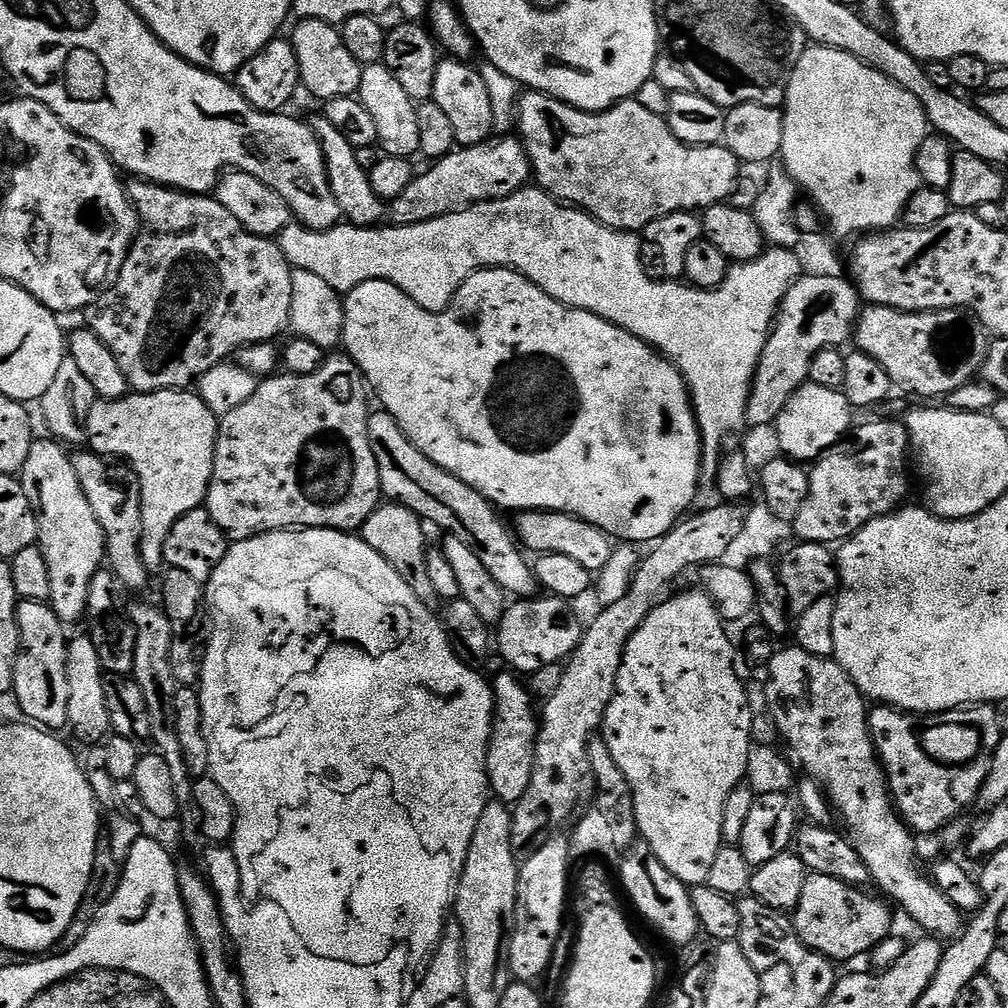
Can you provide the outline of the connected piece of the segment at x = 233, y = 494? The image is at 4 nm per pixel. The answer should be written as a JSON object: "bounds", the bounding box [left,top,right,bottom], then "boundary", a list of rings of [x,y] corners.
{"bounds":[206,354,382,541],"boundary":[[[339,354],[333,358],[325,359],[324,364],[314,372],[314,374],[306,374],[305,376],[290,376],[287,374],[273,374],[267,378],[261,379],[256,386],[254,398],[250,398],[242,406],[238,406],[238,410],[234,410],[231,414],[219,417],[218,427],[216,429],[216,449],[214,450],[214,470],[212,471],[212,481],[208,487],[208,499],[206,507],[210,518],[214,518],[214,522],[218,522],[218,526],[223,530],[229,541],[249,540],[255,536],[261,536],[267,532],[278,532],[281,530],[299,530],[301,528],[332,528],[336,532],[355,533],[357,530],[363,529],[366,518],[370,518],[370,514],[374,514],[374,510],[380,507],[382,503],[382,493],[380,491],[380,479],[378,478],[378,462],[374,462],[374,450],[370,450],[370,434],[368,433],[368,417],[370,415],[370,407],[368,408],[368,396],[370,400],[370,388],[366,383],[363,374],[360,373],[360,367],[349,360],[347,355]]]}

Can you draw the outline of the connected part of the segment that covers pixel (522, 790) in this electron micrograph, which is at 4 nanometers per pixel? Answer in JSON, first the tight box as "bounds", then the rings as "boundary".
{"bounds":[488,674,538,806],"boundary":[[[508,674],[512,676],[500,676],[494,680],[494,723],[492,725],[492,738],[488,741],[488,782],[490,785],[490,792],[493,797],[496,796],[500,800],[505,800],[508,806],[515,805],[516,801],[522,798],[522,794],[526,794],[526,786],[530,786],[530,778],[534,774],[534,758],[536,757],[536,734],[538,731],[538,712],[532,709],[532,702],[534,696],[522,683],[521,677],[516,674]]]}

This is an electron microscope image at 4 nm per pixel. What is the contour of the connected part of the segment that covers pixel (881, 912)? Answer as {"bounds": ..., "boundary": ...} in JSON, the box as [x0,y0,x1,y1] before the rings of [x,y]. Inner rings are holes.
{"bounds":[794,875,893,962],"boundary":[[[809,875],[806,886],[802,886],[802,902],[798,902],[794,913],[796,936],[807,948],[821,952],[833,962],[852,960],[855,956],[867,957],[872,948],[878,946],[878,942],[882,942],[893,931],[893,909],[883,899],[880,900],[867,896],[859,887],[838,882],[838,878]]]}

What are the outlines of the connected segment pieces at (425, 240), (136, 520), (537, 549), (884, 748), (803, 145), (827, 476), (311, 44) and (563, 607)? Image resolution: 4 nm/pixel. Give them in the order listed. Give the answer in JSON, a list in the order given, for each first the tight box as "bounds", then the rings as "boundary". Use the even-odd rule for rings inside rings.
[{"bounds":[278,186,802,477],"boundary":[[[525,186],[501,200],[464,206],[458,212],[448,212],[421,224],[387,227],[373,230],[341,222],[326,232],[316,232],[313,228],[293,222],[280,231],[278,243],[293,269],[318,274],[318,278],[323,278],[338,293],[347,294],[354,290],[354,286],[367,280],[385,280],[398,286],[398,290],[414,298],[414,302],[428,312],[442,312],[452,305],[454,294],[462,282],[481,268],[515,268],[543,292],[550,294],[550,298],[600,316],[668,357],[668,361],[682,374],[688,393],[692,395],[692,406],[704,442],[701,473],[705,477],[715,477],[719,473],[722,464],[720,443],[731,432],[745,427],[752,380],[768,341],[768,333],[772,330],[784,295],[802,275],[795,251],[769,247],[748,264],[733,263],[717,288],[693,288],[687,283],[669,282],[664,278],[651,280],[644,273],[644,264],[640,261],[642,240],[637,233],[607,228],[579,208],[562,206],[561,201],[555,200],[539,186]]]},{"bounds":[71,450,150,589],"boundary":[[[91,450],[73,451],[71,458],[74,474],[78,474],[78,486],[82,486],[86,502],[90,502],[90,510],[94,510],[94,518],[98,518],[104,531],[107,567],[125,589],[146,587],[150,574],[142,562],[140,553],[142,534],[140,480],[127,463],[113,462],[109,457],[99,456],[97,452]]]},{"bounds":[514,512,613,574],"boundary":[[[521,512],[515,517],[514,536],[521,549],[527,550],[536,556],[549,556],[550,554],[566,554],[566,558],[586,566],[593,574],[600,571],[612,560],[613,537],[608,536],[598,526],[588,524],[572,516],[569,512]]]},{"bounds":[868,706,992,837],"boundary":[[[876,706],[869,711],[868,729],[872,735],[872,741],[876,744],[876,754],[880,757],[880,767],[884,770],[884,779],[888,785],[888,795],[892,797],[895,811],[899,812],[900,819],[912,829],[913,833],[919,834],[921,837],[923,837],[922,835],[928,836],[931,832],[936,832],[936,834],[943,833],[944,829],[957,818],[960,818],[960,815],[972,803],[974,805],[977,803],[980,791],[986,782],[988,771],[992,765],[990,758],[982,756],[974,766],[962,768],[962,770],[948,770],[948,768],[934,766],[932,762],[928,762],[928,756],[916,744],[912,726],[906,720],[906,712],[887,706]]]},{"bounds":[782,46,930,238],"boundary":[[[808,46],[798,66],[794,66],[782,111],[782,163],[788,168],[799,191],[809,196],[805,197],[826,221],[827,227],[828,224],[832,227],[833,234],[856,238],[861,234],[895,229],[910,198],[921,187],[920,176],[916,172],[916,155],[930,134],[922,102],[918,102],[914,94],[902,90],[902,86],[890,82],[890,78],[878,70],[842,50]]]},{"bounds":[791,420,910,546],"boundary":[[[872,420],[861,428],[853,427],[839,444],[829,448],[811,465],[808,497],[806,502],[802,502],[802,510],[798,510],[796,519],[791,521],[795,539],[805,544],[836,546],[862,530],[862,526],[874,518],[897,511],[907,501],[904,499],[908,496],[908,468],[910,472],[908,429],[901,421],[899,424],[896,420]]]},{"bounds":[290,20,362,102],"boundary":[[[300,20],[297,28],[290,33],[292,49],[298,58],[300,83],[317,101],[327,102],[343,96],[356,96],[360,91],[362,66],[346,50],[340,28],[321,20]]]},{"bounds":[494,594,582,674],"boundary":[[[551,594],[545,595],[543,598],[545,600],[540,600],[541,598],[520,598],[509,603],[500,623],[495,625],[494,628],[494,644],[498,652],[500,648],[501,658],[512,667],[509,669],[520,674],[531,674],[544,666],[567,661],[568,657],[572,655],[572,651],[580,644],[582,624],[576,621],[575,614],[568,609],[571,608],[569,601],[559,599]]]}]

